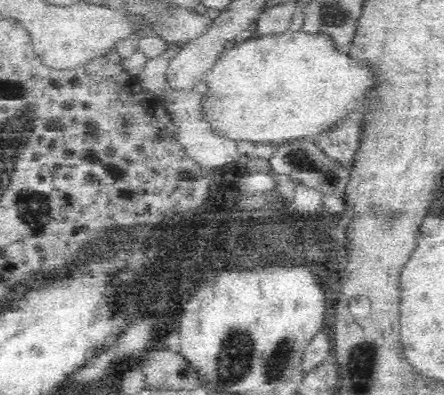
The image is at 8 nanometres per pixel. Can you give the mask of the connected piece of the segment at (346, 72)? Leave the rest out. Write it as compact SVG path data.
M286 31L281 34L250 37L237 45L228 45L220 53L214 66L203 72L200 82L208 92L203 95L201 116L219 136L236 142L274 143L276 146L302 136L326 130L344 112L358 110L363 104L364 90L370 88L370 76L358 68L348 56L338 53L330 37L324 34Z

